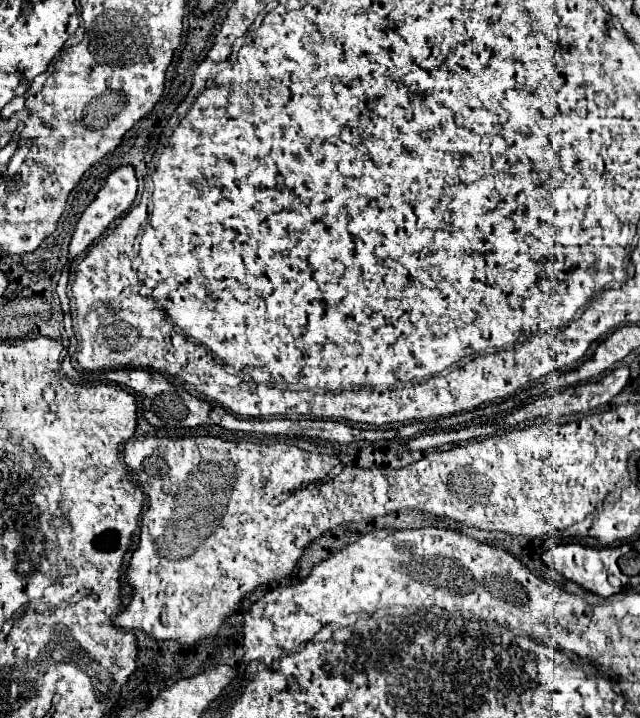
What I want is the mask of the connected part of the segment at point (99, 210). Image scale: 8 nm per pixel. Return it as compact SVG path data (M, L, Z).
M123 166L119 168L117 172L113 172L101 186L101 190L97 192L95 200L85 208L85 212L81 214L77 226L75 226L75 232L71 236L71 242L69 242L69 260L75 260L77 254L81 254L93 240L97 240L107 228L109 224L119 218L135 200L137 196L137 178L135 178L135 170L131 166Z

